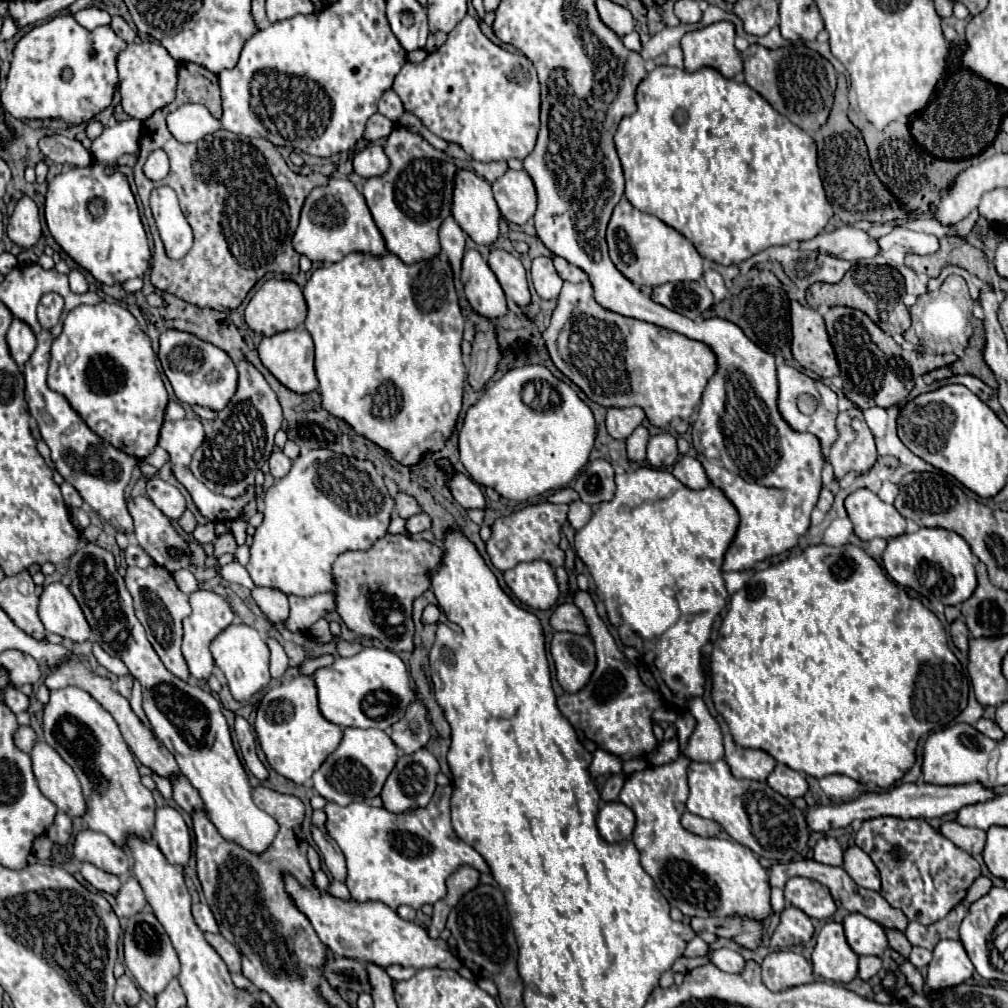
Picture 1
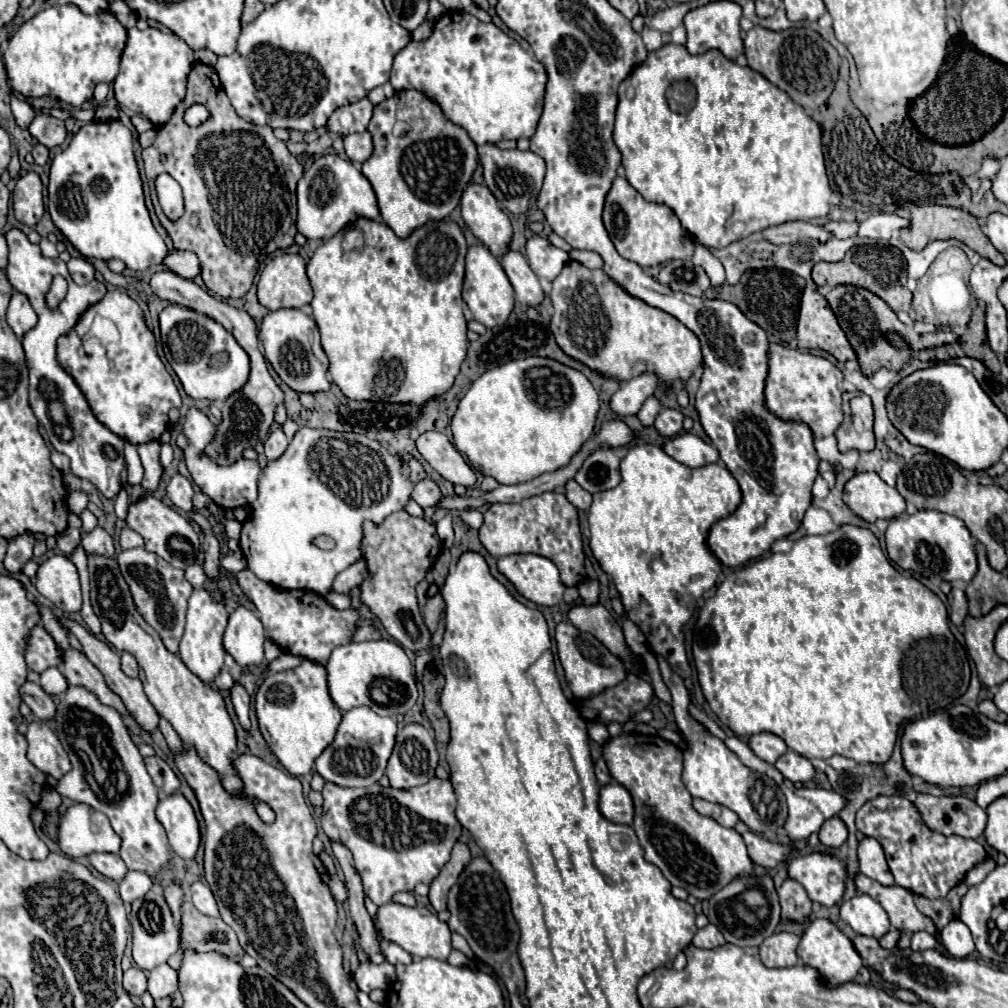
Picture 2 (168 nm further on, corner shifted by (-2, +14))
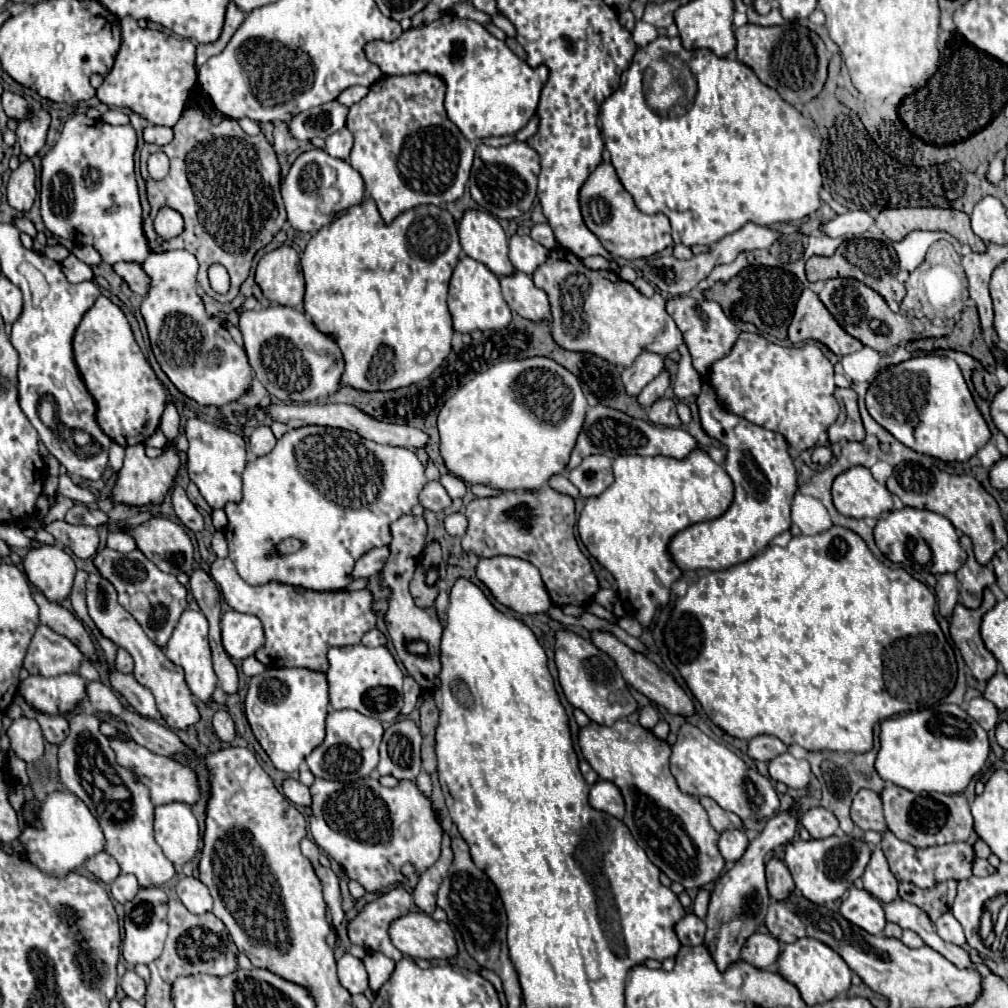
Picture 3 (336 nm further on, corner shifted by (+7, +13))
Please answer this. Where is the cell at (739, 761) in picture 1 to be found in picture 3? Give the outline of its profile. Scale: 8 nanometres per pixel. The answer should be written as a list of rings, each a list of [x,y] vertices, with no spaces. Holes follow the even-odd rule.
[[[755,736],[749,740],[747,748],[747,754],[757,762],[769,762],[783,752],[787,752],[787,746],[775,736]]]

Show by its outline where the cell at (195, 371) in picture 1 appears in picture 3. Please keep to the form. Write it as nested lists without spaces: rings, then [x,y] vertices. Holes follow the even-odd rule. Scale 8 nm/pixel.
[[[187,250],[153,252],[143,270],[151,276],[151,290],[141,304],[153,354],[175,388],[203,406],[225,406],[251,388],[251,368],[245,352],[233,342],[221,320],[205,312],[195,292],[197,260]]]

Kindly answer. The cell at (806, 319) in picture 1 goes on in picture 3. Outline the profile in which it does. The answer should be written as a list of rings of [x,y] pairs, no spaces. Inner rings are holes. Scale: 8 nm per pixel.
[[[803,290],[797,300],[797,306],[789,324],[789,340],[793,344],[817,340],[825,344],[839,358],[863,348],[859,340],[851,338],[835,322],[835,318],[831,318],[829,310],[823,306],[823,302],[813,290]]]

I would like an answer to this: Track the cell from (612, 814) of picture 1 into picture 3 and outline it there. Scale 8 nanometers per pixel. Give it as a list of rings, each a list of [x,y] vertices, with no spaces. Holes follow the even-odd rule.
[[[599,780],[599,782],[595,782],[591,786],[589,804],[595,810],[607,812],[607,814],[611,814],[611,816],[615,816],[619,820],[625,814],[625,804],[623,804],[623,798],[619,794],[619,788],[613,782],[607,782],[607,780]]]

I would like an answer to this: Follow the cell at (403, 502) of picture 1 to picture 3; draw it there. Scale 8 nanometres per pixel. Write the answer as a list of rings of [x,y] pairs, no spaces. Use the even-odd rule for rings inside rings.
[[[427,482],[423,486],[423,490],[419,492],[419,502],[425,510],[433,510],[439,512],[443,508],[447,508],[451,504],[449,494],[445,492],[445,488],[439,482]]]

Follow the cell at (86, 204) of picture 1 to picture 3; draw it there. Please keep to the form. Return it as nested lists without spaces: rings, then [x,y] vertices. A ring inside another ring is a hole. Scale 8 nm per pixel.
[[[83,114],[69,118],[57,144],[43,156],[41,172],[41,218],[47,230],[73,244],[91,244],[101,254],[103,262],[137,262],[143,264],[151,254],[147,236],[143,232],[143,216],[139,208],[133,152],[137,146],[137,134],[133,126],[111,126],[103,120],[91,120]]]

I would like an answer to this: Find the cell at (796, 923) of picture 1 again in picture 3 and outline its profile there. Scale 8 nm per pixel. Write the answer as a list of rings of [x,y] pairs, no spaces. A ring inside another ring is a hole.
[[[773,858],[767,862],[767,886],[773,900],[787,900],[795,892],[793,878],[781,860]]]

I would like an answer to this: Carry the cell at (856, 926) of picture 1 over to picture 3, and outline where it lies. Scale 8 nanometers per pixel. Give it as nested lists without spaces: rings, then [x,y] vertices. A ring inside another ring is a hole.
[[[857,888],[849,890],[849,896],[841,902],[839,914],[869,934],[881,934],[887,922],[879,900],[875,900],[869,892]]]

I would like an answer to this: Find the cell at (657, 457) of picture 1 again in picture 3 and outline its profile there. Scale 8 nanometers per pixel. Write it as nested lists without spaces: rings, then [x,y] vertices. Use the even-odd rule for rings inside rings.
[[[659,398],[649,410],[647,410],[647,420],[657,424],[657,426],[681,426],[681,420],[675,412],[675,402]]]

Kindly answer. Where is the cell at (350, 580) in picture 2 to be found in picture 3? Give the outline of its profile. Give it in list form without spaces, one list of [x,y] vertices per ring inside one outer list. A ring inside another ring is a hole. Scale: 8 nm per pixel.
[[[387,546],[369,550],[367,554],[363,554],[363,556],[355,562],[353,572],[351,572],[351,578],[359,580],[359,578],[369,578],[369,576],[377,574],[377,572],[383,568],[383,562],[387,560],[387,554],[389,554]]]

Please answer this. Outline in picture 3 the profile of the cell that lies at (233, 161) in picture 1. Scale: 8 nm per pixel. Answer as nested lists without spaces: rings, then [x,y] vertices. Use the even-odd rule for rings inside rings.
[[[199,86],[193,88],[191,92],[191,100],[193,104],[187,106],[181,114],[181,118],[177,120],[177,124],[173,126],[173,140],[165,146],[157,146],[157,144],[145,144],[141,150],[141,176],[145,178],[145,186],[147,186],[147,198],[151,204],[151,214],[143,224],[143,230],[147,234],[149,246],[153,252],[159,250],[175,250],[175,248],[183,248],[191,254],[195,254],[195,258],[199,260],[199,274],[197,274],[197,282],[199,286],[205,290],[205,294],[209,294],[211,298],[219,300],[219,302],[231,302],[237,294],[239,294],[239,286],[245,282],[245,278],[249,276],[251,270],[251,262],[253,256],[257,254],[257,250],[265,248],[273,236],[283,228],[287,214],[283,208],[283,200],[281,200],[281,164],[277,160],[277,154],[273,150],[273,144],[263,136],[249,136],[241,130],[241,126],[231,120],[231,118],[223,118],[219,124],[211,122],[209,116],[209,102],[205,100],[205,96],[201,94]],[[153,152],[165,152],[169,156],[171,162],[171,170],[163,180],[153,180],[147,172],[147,158]],[[161,208],[173,208],[177,210],[183,220],[185,220],[185,228],[177,238],[171,240],[163,240],[155,230],[153,230],[153,220],[157,216],[157,212]],[[211,264],[221,264],[227,268],[229,276],[231,276],[231,288],[227,294],[217,294],[211,286],[209,286],[209,276],[207,270]]]

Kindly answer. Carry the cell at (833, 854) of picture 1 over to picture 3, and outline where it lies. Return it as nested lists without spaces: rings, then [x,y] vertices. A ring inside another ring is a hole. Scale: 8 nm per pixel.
[[[823,808],[807,810],[801,816],[801,824],[807,828],[811,838],[815,838],[815,840],[829,838],[829,836],[837,834],[837,830],[839,830],[839,822],[837,822],[835,814],[831,814],[829,810],[823,810]]]

